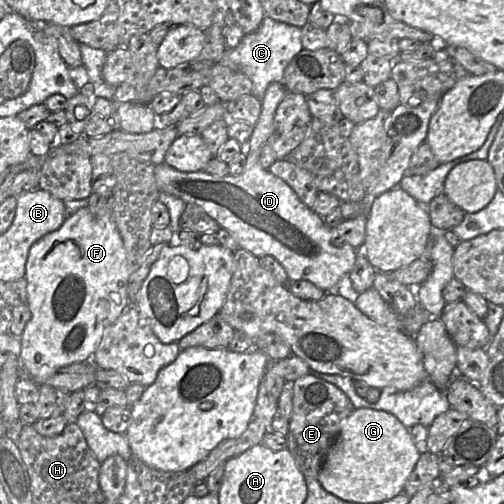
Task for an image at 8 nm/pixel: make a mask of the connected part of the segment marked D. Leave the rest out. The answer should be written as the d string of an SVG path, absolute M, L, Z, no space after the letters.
M279 82L271 83L266 89L262 99L261 114L254 127L254 132L247 145L242 145L246 147L247 162L240 175L216 176L204 170L183 172L172 168L165 162L155 166L154 175L161 192L177 196L186 204L194 203L201 207L221 228L227 229L232 234L239 248L245 249L257 257L273 256L283 266L291 282L307 280L327 293L344 275L351 272L358 250L349 243L336 246L334 244L334 240L338 238L336 229L328 226L323 217L308 208L285 181L262 168L260 164L261 149L268 144L276 110L287 93L283 83Z

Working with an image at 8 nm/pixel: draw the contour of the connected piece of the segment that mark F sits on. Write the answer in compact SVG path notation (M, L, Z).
M88 206L80 208L68 215L59 229L35 242L29 250L24 276L30 319L21 335L23 377L30 377L40 385L62 367L91 360L102 341L104 330L129 305L129 277L126 250L109 208L103 216L95 216Z

